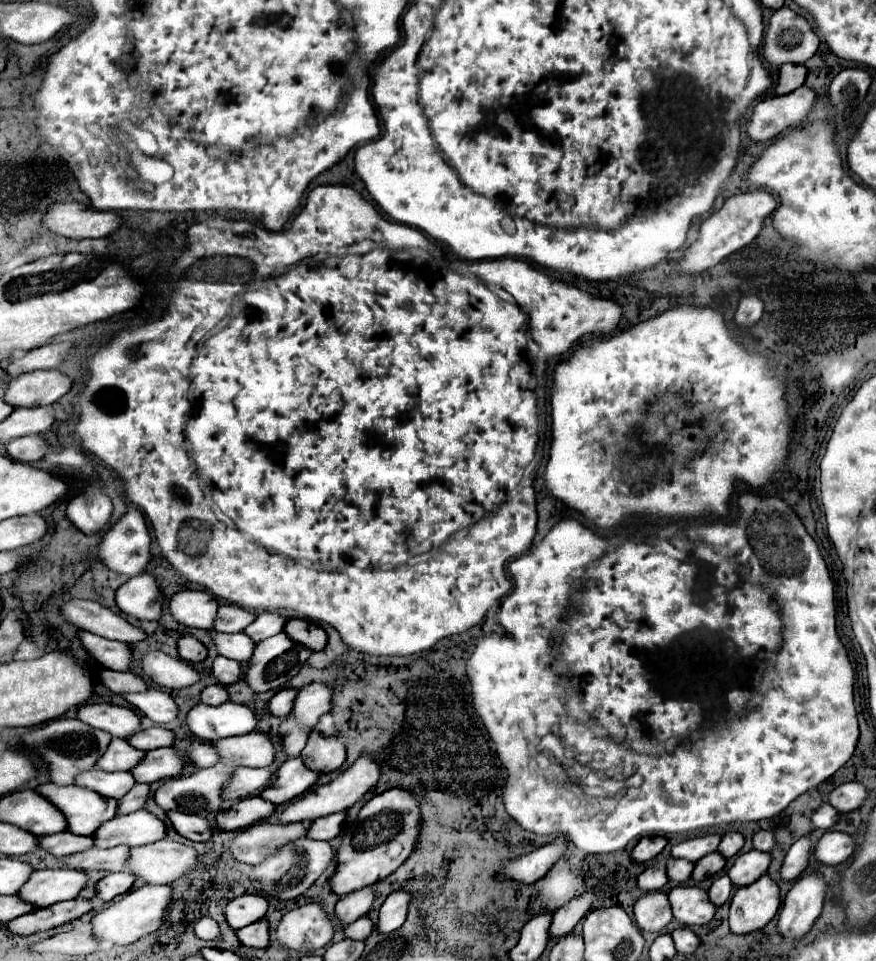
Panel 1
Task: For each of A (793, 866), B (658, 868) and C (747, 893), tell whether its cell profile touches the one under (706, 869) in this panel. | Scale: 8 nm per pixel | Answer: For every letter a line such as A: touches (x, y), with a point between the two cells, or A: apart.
A: apart
B: apart
C: apart

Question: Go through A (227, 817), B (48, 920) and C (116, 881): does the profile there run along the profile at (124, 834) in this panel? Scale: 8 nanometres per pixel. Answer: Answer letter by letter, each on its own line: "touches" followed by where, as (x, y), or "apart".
A: apart
B: apart
C: apart

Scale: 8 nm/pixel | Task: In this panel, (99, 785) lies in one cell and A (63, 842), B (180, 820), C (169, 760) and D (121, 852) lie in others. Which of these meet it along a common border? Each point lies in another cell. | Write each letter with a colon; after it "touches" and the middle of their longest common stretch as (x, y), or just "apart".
A: apart
B: apart
C: touches (134, 776)
D: apart

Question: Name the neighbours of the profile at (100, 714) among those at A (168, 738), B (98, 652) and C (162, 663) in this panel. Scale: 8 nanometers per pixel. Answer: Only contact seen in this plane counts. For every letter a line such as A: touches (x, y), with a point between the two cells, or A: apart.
A: touches (133, 734)
B: apart
C: apart

